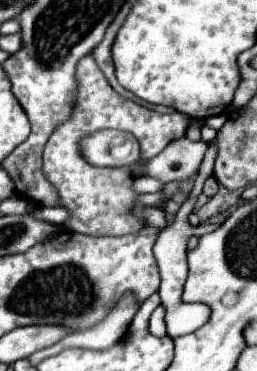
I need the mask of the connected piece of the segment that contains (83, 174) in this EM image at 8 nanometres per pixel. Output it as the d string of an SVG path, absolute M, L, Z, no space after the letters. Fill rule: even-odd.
M86 55L78 65L78 101L74 113L70 121L58 126L44 147L44 175L58 189L62 205L70 209L72 215L64 227L84 235L128 235L146 227L146 221L134 215L134 209L140 207L138 193L128 181L140 177L140 167L150 157L156 157L170 141L184 137L188 125L188 117L182 113L156 113L114 93L94 57ZM100 129L122 129L132 133L140 143L140 161L122 169L102 169L90 165L80 153L78 143Z

